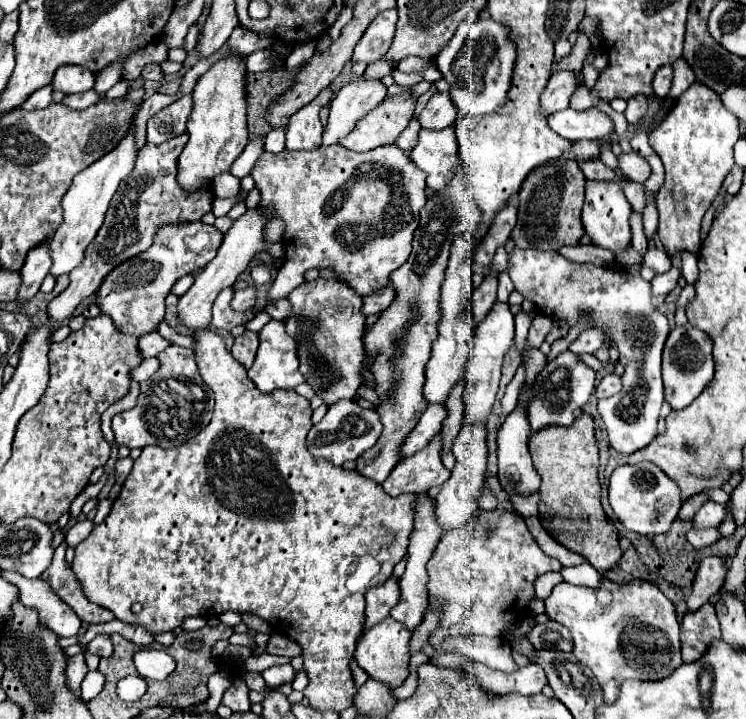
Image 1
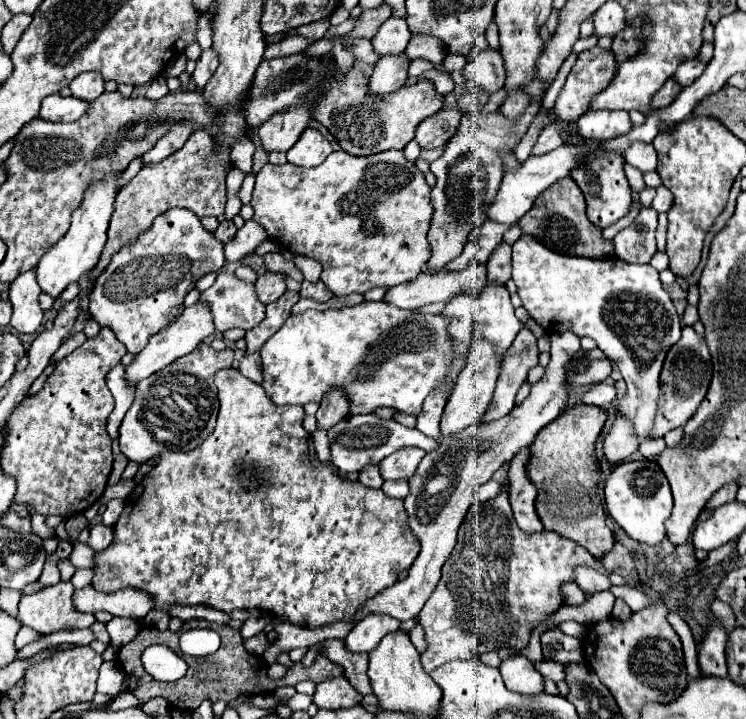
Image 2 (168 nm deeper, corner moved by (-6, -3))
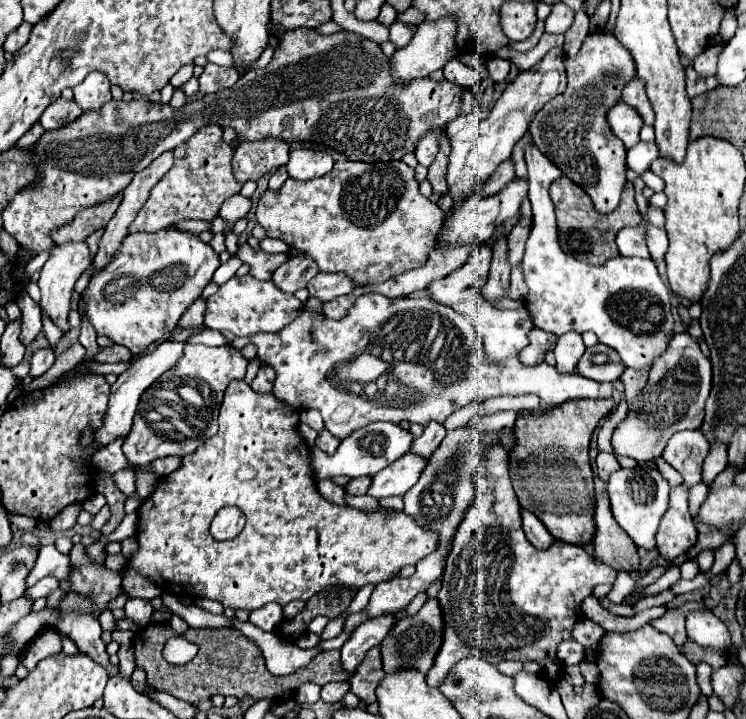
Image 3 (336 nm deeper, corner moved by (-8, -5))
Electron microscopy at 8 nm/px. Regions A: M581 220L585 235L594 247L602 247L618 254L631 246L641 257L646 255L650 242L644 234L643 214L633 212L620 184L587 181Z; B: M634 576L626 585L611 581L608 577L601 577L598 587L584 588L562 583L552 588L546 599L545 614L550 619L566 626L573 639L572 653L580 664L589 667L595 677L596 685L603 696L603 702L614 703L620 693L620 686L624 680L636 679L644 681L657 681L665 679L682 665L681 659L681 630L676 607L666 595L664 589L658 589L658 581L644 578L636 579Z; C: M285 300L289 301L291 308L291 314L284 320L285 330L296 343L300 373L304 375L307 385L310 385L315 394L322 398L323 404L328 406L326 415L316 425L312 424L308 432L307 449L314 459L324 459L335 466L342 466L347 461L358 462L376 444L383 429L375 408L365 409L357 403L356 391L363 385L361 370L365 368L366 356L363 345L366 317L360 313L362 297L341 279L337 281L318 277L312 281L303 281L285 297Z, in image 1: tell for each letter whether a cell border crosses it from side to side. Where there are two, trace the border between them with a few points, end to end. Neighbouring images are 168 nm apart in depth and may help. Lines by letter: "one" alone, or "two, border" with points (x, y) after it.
A: two, border (633, 212), (629, 217), (631, 245)
B: one
C: two, border (356, 399), (341, 399), (328, 406)

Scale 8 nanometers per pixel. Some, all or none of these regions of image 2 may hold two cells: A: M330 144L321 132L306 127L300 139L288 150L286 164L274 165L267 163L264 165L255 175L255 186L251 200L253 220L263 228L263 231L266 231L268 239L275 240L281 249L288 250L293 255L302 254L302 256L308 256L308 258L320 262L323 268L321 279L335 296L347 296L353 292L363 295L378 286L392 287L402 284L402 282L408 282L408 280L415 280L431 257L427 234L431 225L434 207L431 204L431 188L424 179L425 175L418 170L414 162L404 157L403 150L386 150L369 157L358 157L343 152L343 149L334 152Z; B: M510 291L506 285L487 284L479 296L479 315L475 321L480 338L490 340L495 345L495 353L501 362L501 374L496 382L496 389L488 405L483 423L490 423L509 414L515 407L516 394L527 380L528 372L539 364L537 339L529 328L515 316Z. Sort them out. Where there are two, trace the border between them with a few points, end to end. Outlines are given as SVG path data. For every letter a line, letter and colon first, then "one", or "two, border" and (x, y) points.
A: two, border (333, 151), (321, 163), (314, 166), (304, 167), (294, 163), (287, 163)
B: two, border (523, 327), (515, 335), (501, 362)

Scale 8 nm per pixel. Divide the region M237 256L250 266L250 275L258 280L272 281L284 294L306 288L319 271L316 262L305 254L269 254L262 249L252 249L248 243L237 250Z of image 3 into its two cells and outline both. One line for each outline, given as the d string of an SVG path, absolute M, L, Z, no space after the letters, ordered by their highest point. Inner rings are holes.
M248 243L237 250L240 261L250 266L250 275L258 280L271 281L272 274L289 259L287 253L269 254L262 249L252 249Z
M305 254L291 256L272 274L271 281L284 294L294 294L299 288L306 288L308 282L318 274L319 268L312 258Z

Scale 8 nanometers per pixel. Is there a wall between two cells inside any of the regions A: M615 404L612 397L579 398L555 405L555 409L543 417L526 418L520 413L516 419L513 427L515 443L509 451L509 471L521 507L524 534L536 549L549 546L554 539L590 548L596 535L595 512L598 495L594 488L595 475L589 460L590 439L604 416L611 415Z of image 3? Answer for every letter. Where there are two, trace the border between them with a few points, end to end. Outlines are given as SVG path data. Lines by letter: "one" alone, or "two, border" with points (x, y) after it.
A: two, border (521, 509), (529, 509), (554, 538)

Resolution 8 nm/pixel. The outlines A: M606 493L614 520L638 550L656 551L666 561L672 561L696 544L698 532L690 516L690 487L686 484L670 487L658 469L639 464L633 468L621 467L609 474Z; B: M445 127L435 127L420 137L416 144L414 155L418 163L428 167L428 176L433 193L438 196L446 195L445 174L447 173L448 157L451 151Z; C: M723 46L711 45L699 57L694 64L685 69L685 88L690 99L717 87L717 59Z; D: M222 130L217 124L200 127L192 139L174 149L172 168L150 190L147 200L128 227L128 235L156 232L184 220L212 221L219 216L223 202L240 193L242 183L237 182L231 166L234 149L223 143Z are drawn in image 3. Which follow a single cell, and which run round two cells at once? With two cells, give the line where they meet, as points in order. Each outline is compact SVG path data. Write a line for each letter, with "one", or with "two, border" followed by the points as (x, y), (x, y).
A: two, border (671, 487), (666, 512), (661, 517), (655, 533), (656, 550)
B: two, border (443, 131), (439, 135), (439, 149), (428, 167)
C: two, border (692, 65), (701, 76), (714, 77)
D: one

